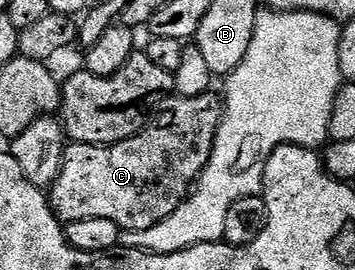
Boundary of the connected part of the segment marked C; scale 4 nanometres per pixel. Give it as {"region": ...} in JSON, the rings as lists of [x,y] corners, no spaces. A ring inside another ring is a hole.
{"region":[[[211,91],[203,92],[201,96],[194,98],[186,98],[185,96],[176,96],[167,101],[163,110],[157,111],[155,115],[149,119],[148,123],[140,129],[140,133],[136,136],[126,138],[117,144],[74,144],[69,143],[64,149],[64,161],[62,162],[62,170],[58,174],[58,178],[53,182],[50,191],[47,193],[48,202],[52,206],[52,212],[60,220],[61,224],[67,226],[74,222],[82,222],[82,218],[110,218],[110,222],[114,222],[124,232],[137,232],[138,230],[150,230],[150,226],[158,226],[158,222],[162,222],[166,218],[170,218],[170,214],[174,214],[174,210],[178,210],[178,206],[184,200],[187,200],[196,181],[200,179],[204,173],[204,167],[210,162],[212,151],[214,150],[214,138],[218,134],[218,126],[224,117],[224,102],[219,95],[212,96]]]}

